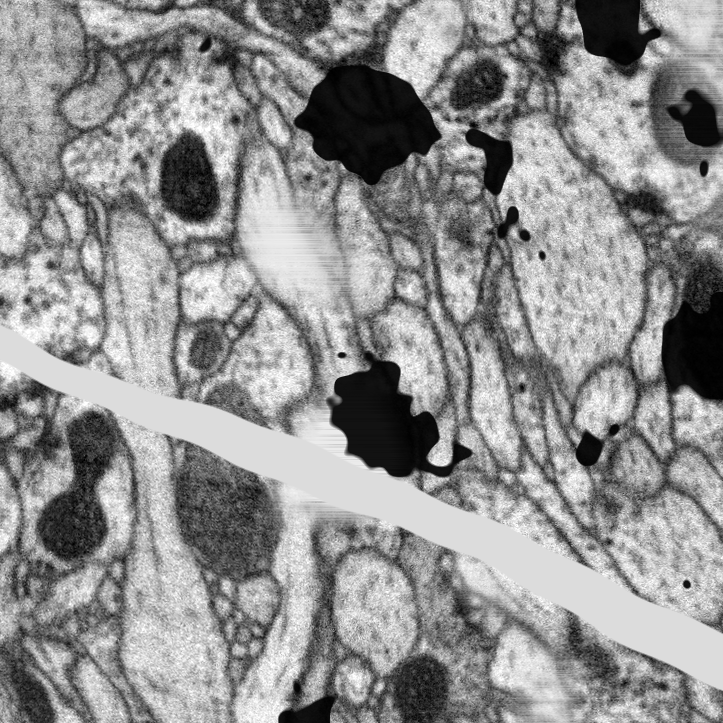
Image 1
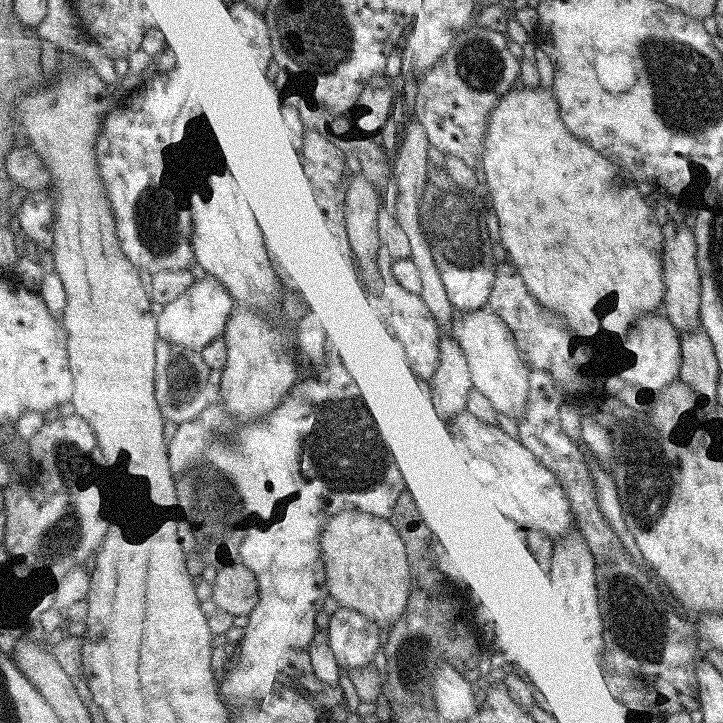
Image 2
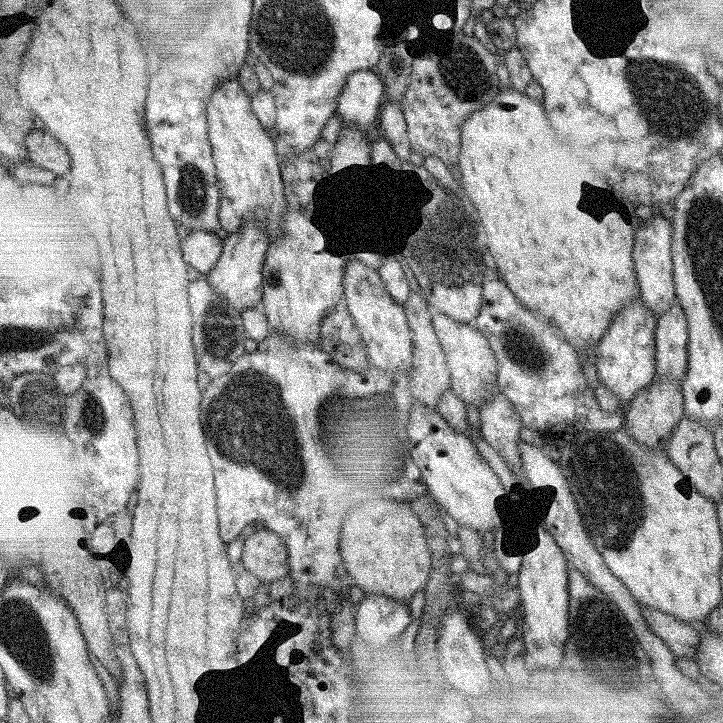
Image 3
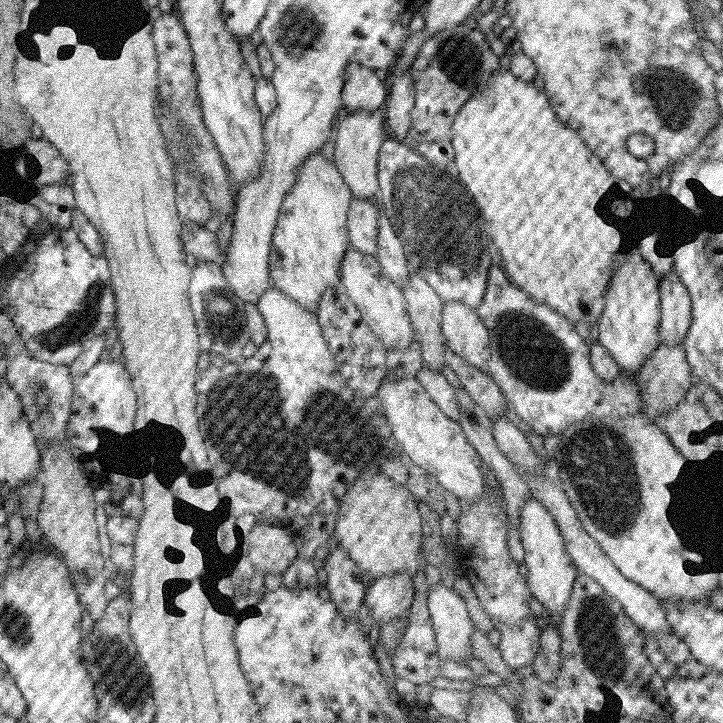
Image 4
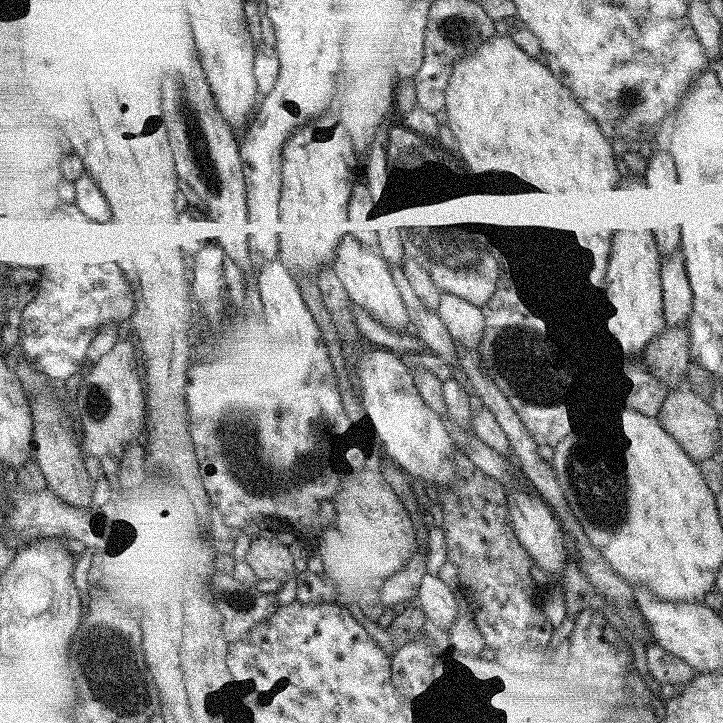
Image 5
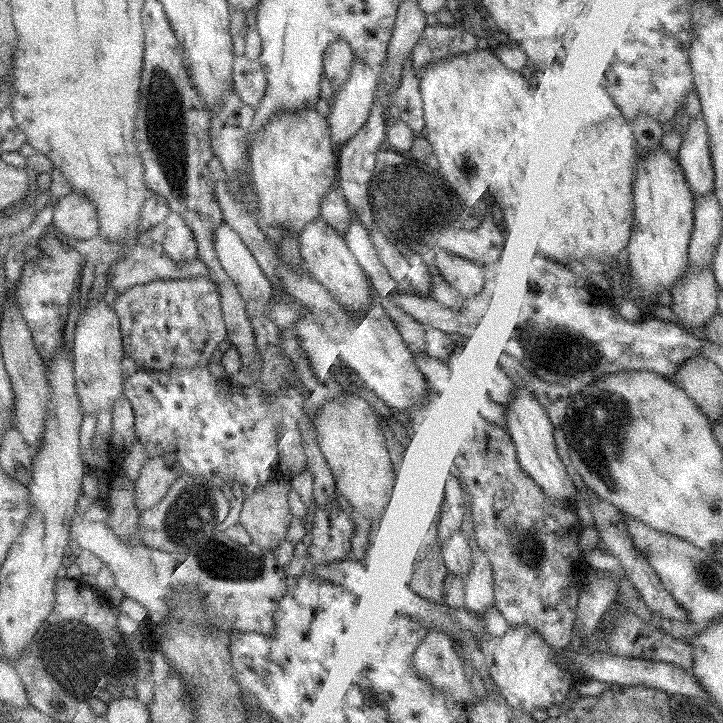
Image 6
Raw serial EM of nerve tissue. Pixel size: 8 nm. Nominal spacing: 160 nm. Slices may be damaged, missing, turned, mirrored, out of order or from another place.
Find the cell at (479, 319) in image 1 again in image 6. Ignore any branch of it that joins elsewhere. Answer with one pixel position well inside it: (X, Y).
(468, 278)

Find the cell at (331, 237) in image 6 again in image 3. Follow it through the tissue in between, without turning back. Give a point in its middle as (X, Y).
(383, 327)

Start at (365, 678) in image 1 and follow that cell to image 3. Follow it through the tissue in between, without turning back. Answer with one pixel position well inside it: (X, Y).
(379, 620)

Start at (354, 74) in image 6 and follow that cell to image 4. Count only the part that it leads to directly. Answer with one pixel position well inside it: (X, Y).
(357, 141)

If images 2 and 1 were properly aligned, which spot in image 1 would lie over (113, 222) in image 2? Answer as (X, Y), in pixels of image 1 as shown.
(153, 170)

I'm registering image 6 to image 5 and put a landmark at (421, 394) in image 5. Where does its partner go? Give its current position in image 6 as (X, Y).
(414, 357)

